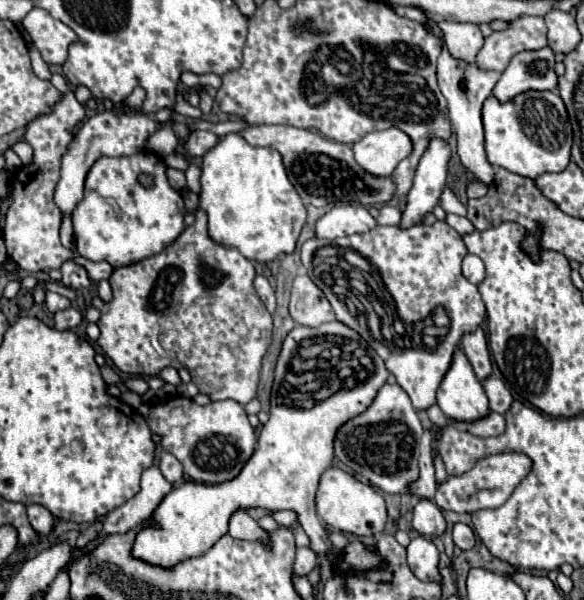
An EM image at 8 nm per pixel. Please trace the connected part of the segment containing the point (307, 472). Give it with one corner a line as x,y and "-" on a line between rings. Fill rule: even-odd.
333,320
319,328
295,326
283,340
271,390
269,422
259,432
251,460
229,482
203,484
189,480
173,488
153,512
151,524
137,532
131,556
161,568
173,568
183,560
203,556
215,540
227,534
231,516
249,508
265,508
267,512
293,510
299,526
311,538
311,548
329,554
329,538
323,534
323,526
315,514
315,490
321,474
335,458
335,432
369,408
387,376
383,360
347,324
-
319,358
329,362
325,370
315,366
-
325,386
329,394
317,400
315,392

